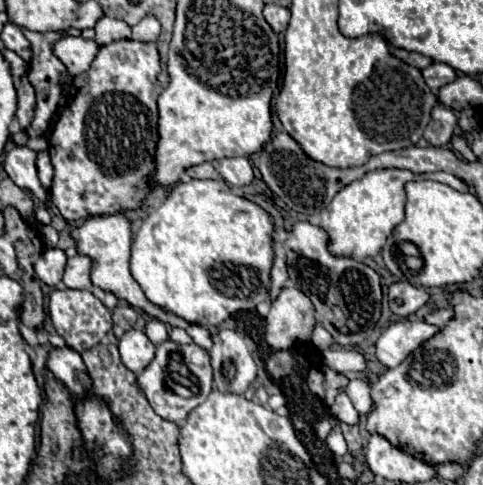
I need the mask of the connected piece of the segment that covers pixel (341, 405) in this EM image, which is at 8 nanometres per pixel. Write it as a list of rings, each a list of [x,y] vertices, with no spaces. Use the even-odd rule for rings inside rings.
[[[340,392],[340,394],[336,396],[336,402],[332,404],[332,412],[334,412],[334,416],[336,416],[338,420],[342,420],[342,422],[346,422],[346,424],[350,424],[350,426],[354,426],[354,424],[360,422],[360,414],[358,414],[358,410],[352,406],[352,400],[348,398],[346,392]]]

